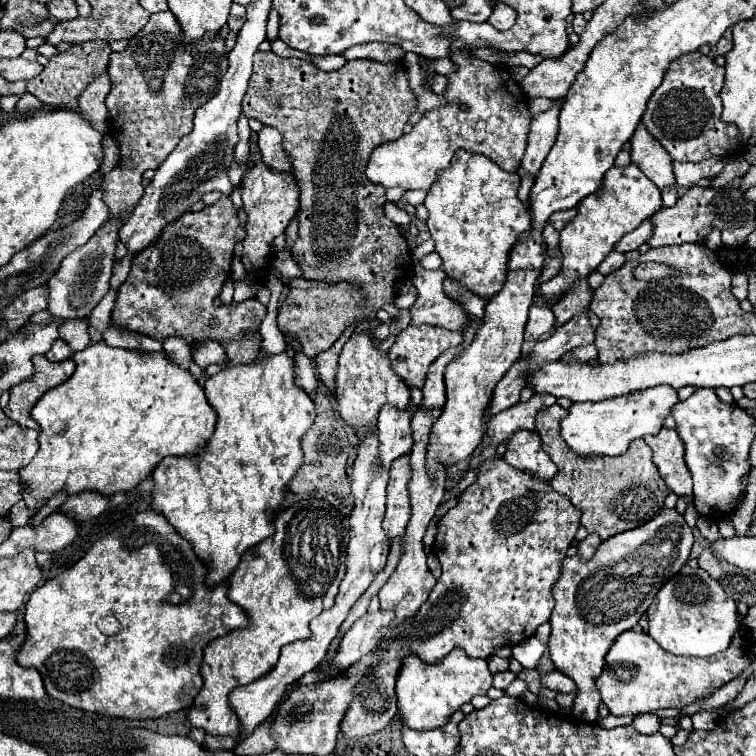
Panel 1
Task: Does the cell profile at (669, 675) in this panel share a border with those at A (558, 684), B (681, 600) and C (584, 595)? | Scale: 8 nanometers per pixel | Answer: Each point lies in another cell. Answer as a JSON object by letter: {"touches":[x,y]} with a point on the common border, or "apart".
{"A":"apart","B":{"touches":[692,656]},"C":{"touches":[604,663]}}

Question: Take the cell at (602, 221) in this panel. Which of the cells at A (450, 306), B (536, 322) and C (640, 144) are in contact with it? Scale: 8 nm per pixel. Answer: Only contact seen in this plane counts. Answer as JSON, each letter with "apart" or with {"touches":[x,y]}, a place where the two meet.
{"A":"apart","B":{"touches":[541,306]},"C":{"touches":[646,175]}}

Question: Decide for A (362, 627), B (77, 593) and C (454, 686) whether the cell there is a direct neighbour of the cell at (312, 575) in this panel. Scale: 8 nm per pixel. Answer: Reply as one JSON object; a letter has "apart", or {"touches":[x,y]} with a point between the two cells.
{"A":"apart","B":{"touches":[217,638]},"C":"apart"}

